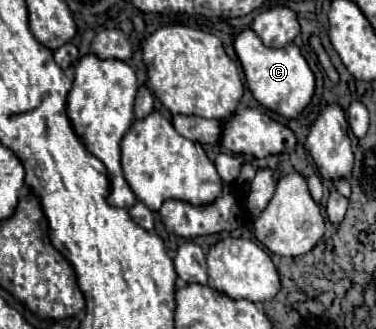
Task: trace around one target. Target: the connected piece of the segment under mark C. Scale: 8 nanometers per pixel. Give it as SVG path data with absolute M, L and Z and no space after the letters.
M249 28L235 38L235 52L245 72L247 86L255 100L267 110L277 112L279 116L291 120L297 118L315 94L315 76L303 58L301 50L291 42L285 48L267 48L259 36Z

